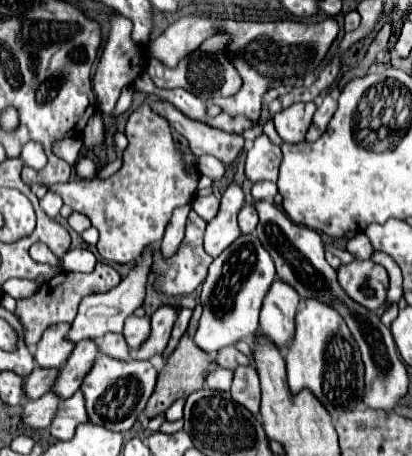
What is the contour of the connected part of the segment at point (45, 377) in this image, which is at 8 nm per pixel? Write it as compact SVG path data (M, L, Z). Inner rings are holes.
M35 366L35 370L31 370L25 378L23 378L23 392L27 400L37 400L41 398L45 392L49 392L49 386L53 386L53 378L57 376L55 368L39 368Z

